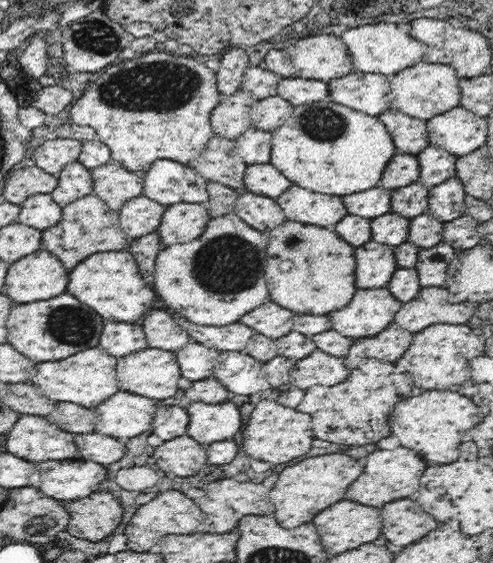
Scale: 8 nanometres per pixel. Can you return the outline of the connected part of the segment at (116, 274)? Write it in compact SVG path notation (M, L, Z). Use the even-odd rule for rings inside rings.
M109 251L87 257L83 263L79 263L79 267L73 269L73 277L69 279L67 291L77 295L81 303L93 307L101 317L135 324L141 322L141 317L153 307L155 291L145 285L135 259L131 257L132 253L127 251Z

